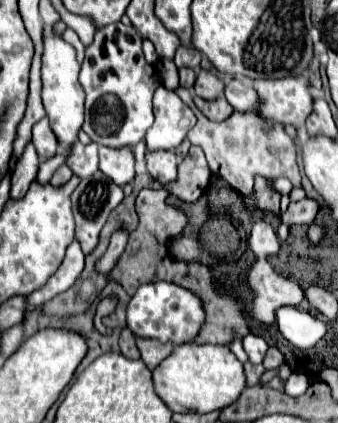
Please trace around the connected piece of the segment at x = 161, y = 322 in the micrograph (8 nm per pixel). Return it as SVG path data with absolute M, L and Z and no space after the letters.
M172 282L144 284L136 290L126 308L128 328L142 338L158 338L160 342L172 340L174 344L184 344L194 338L204 324L204 310L198 296Z

